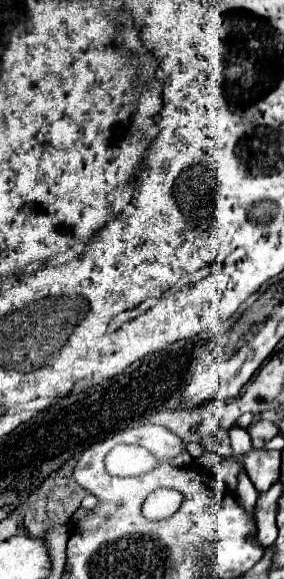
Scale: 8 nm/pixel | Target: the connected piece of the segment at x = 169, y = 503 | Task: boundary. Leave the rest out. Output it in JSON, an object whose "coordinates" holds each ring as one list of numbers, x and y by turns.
{"coordinates":[[170,488,154,490,144,500,144,518,148,520,164,520,170,518,182,504,182,494]]}

